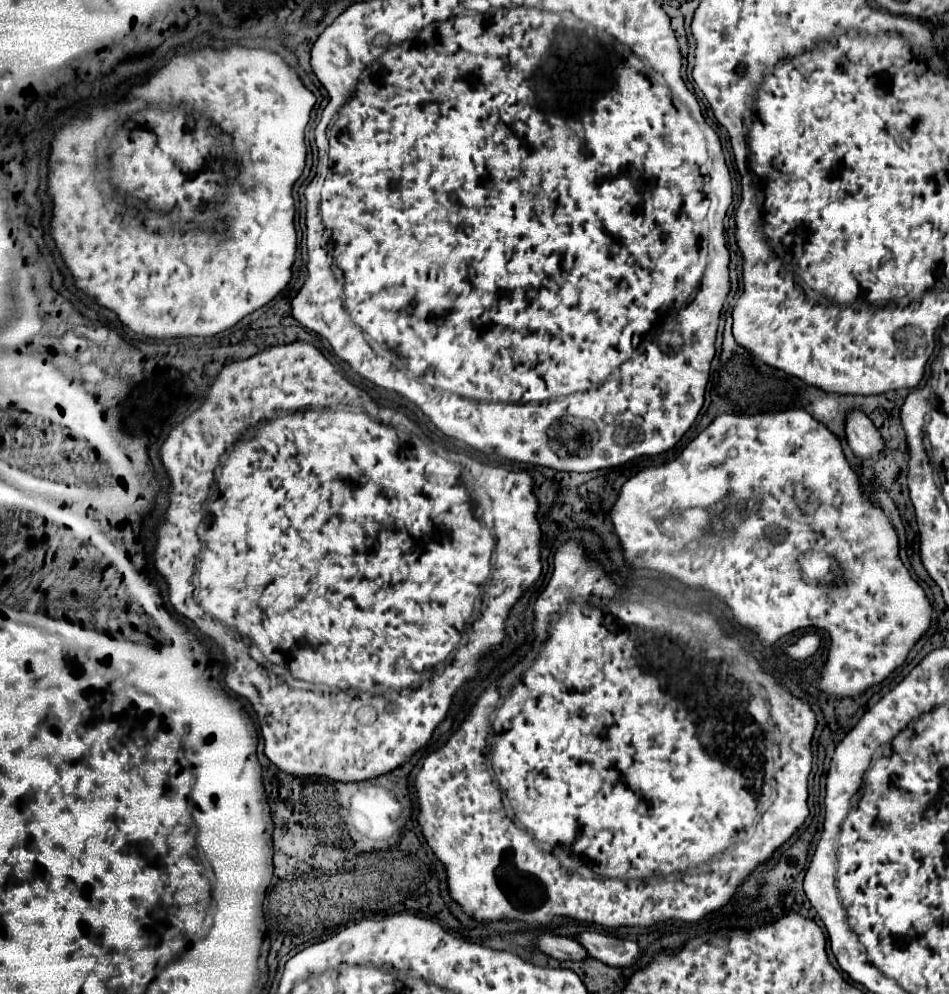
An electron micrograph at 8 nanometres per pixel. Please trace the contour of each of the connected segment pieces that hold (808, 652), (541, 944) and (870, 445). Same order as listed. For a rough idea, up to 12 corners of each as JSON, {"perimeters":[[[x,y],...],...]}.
{"perimeters":[[[809,633],[787,649],[793,659],[807,659],[817,651],[819,637]],[[539,933],[535,947],[559,961],[587,953],[569,937]],[[859,409],[845,419],[849,447],[861,459],[881,455],[883,441]]]}

